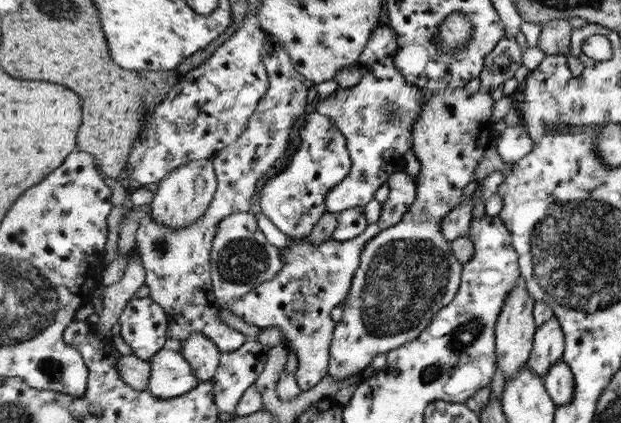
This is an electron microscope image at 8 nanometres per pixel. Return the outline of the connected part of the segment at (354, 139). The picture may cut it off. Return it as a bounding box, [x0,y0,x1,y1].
[314,25,429,213]

